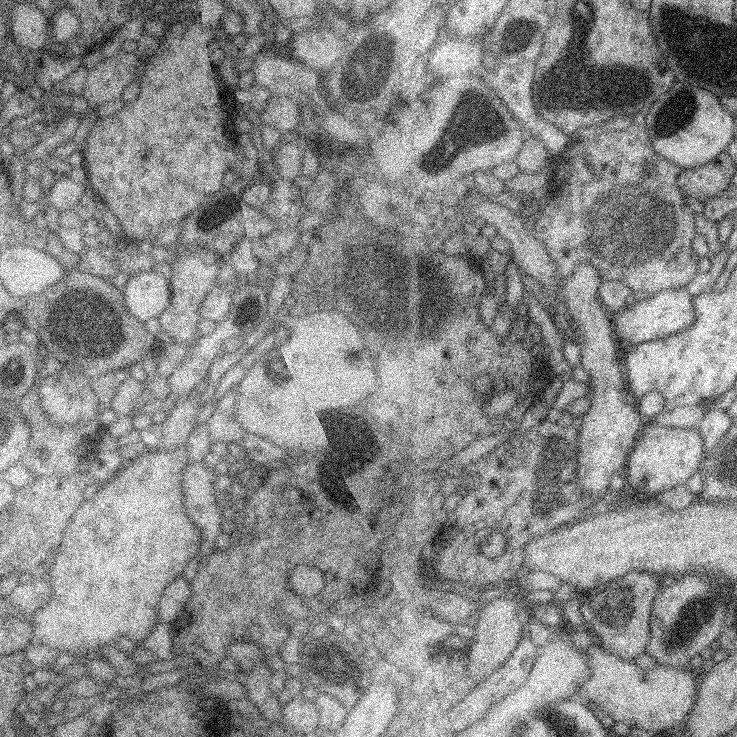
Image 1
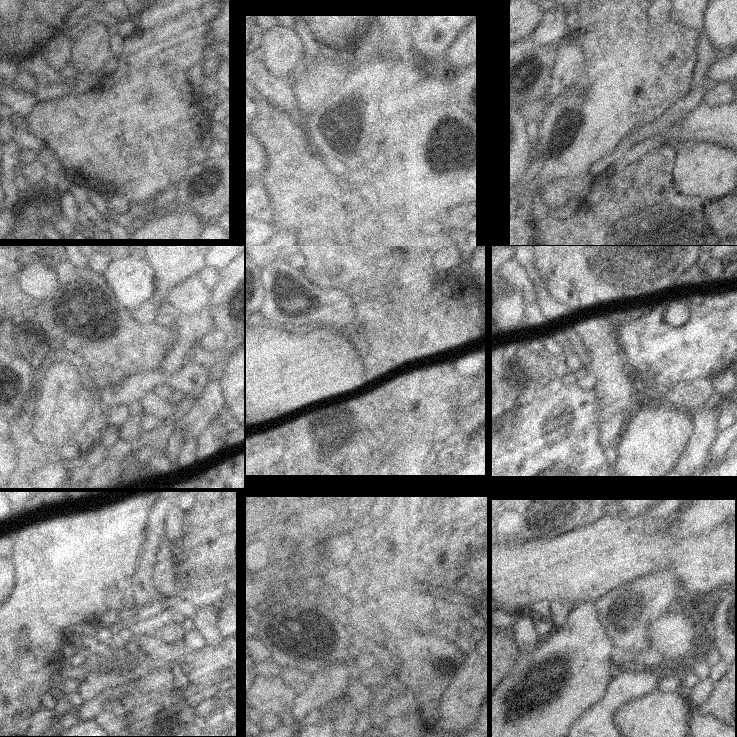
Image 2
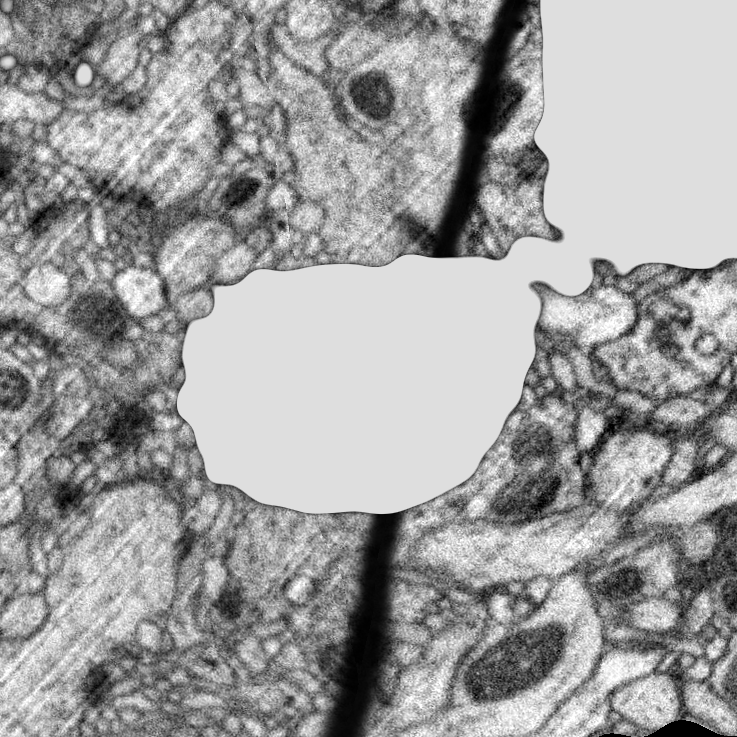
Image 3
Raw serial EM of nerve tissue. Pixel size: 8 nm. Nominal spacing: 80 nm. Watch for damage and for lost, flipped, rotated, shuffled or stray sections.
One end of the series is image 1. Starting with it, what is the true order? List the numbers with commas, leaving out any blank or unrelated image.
1, 2, 3

